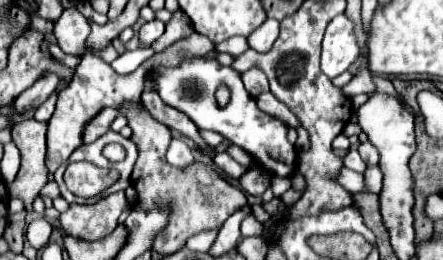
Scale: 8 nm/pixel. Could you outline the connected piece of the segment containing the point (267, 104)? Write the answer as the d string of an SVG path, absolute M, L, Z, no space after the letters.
M271 92L259 94L255 100L257 100L257 106L259 106L265 114L275 116L275 118L281 118L283 122L287 122L287 126L299 128L299 120L297 120L297 116L295 116L283 102L279 102Z

